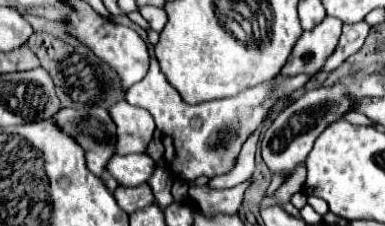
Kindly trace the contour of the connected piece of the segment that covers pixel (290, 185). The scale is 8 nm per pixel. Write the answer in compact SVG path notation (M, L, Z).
M306 165L297 166L292 176L289 176L278 188L274 196L265 197L261 203L261 208L279 205L280 203L289 202L291 197L303 189L306 180Z

